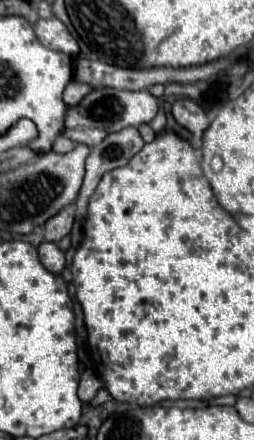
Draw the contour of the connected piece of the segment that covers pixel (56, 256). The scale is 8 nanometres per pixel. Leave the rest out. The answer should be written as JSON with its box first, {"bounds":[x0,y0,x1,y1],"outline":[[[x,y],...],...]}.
{"bounds":[38,242,64,274],"outline":[[[42,242],[38,246],[38,254],[40,254],[40,262],[46,266],[46,270],[50,270],[52,274],[60,274],[64,270],[64,252],[58,250],[56,244],[52,242]]]}

